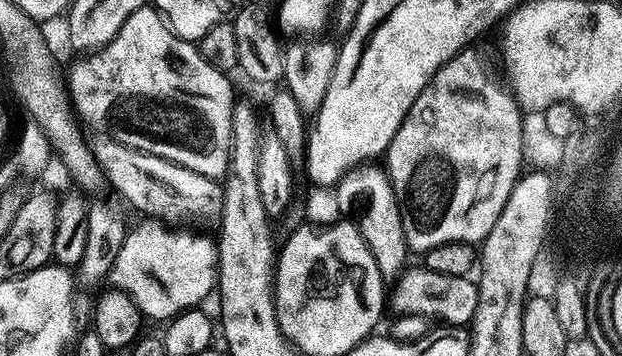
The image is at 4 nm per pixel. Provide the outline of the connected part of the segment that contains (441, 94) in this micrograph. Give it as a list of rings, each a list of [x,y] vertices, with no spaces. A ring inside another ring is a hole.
[[[475,47],[462,49],[437,70],[433,79],[429,79],[421,95],[417,95],[413,107],[409,107],[409,115],[405,115],[397,135],[393,135],[385,152],[385,172],[393,189],[395,202],[399,204],[408,250],[426,251],[450,241],[479,243],[489,235],[489,231],[493,231],[493,223],[497,223],[497,215],[501,215],[505,199],[509,199],[521,176],[523,161],[525,165],[522,135],[524,114],[514,93],[500,81],[495,81],[494,75],[487,70],[482,55]],[[439,187],[443,187],[441,193],[437,191]],[[451,187],[455,187],[455,195],[451,205],[447,207],[447,213],[443,213],[445,201],[453,191]]]

